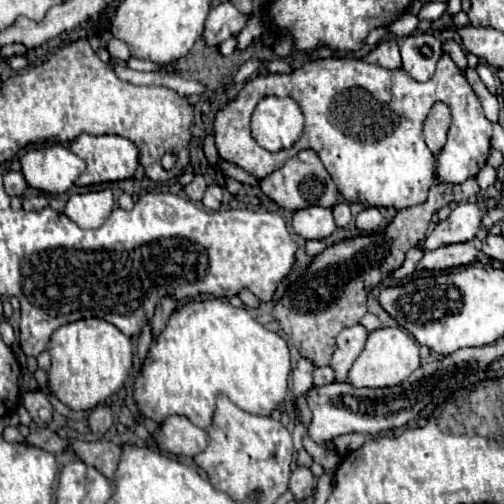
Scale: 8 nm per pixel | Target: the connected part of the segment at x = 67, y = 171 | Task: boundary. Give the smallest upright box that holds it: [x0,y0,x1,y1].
[20,144,84,194]

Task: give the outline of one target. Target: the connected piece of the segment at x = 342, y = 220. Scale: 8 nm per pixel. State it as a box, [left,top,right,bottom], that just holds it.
[332,202,352,228]

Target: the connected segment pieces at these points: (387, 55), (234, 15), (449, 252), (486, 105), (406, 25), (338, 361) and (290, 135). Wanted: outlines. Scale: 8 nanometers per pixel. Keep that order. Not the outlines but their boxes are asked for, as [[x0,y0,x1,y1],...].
[[362,38,400,68],[206,2,250,46],[418,242,478,270],[466,68,500,124],[388,12,418,36],[330,324,368,382],[250,98,304,152]]

